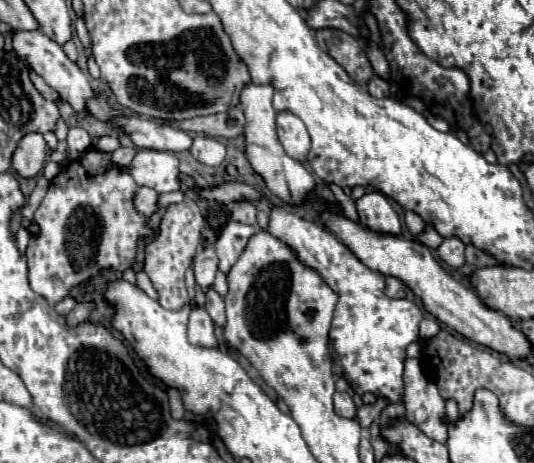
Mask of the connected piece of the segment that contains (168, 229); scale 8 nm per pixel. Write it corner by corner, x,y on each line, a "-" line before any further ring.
185,197
181,203
167,207
167,213
161,219
159,235
145,247
145,273
149,275
153,287
159,291
159,303
165,309
175,311
189,301
185,287
185,271
191,265
197,245
201,243
201,229
203,229
203,215
197,203

